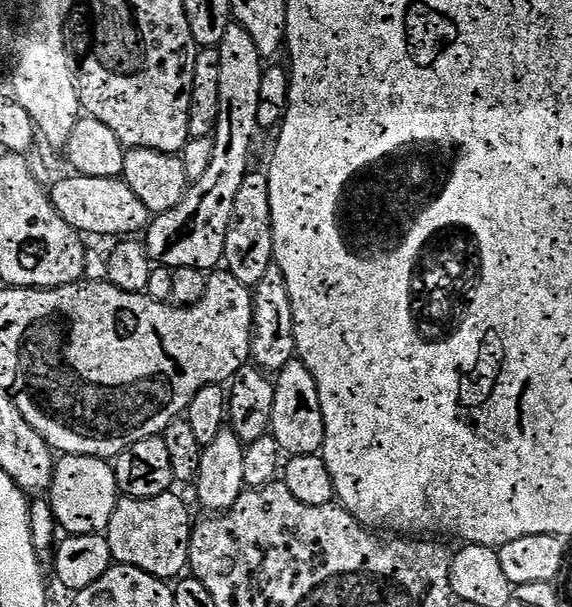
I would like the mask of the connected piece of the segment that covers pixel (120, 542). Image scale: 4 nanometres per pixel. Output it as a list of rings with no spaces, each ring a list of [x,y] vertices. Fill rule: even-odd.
[[[173,491],[147,500],[119,499],[104,533],[114,564],[136,566],[157,580],[173,581],[187,571],[190,562],[192,519],[186,504]]]

